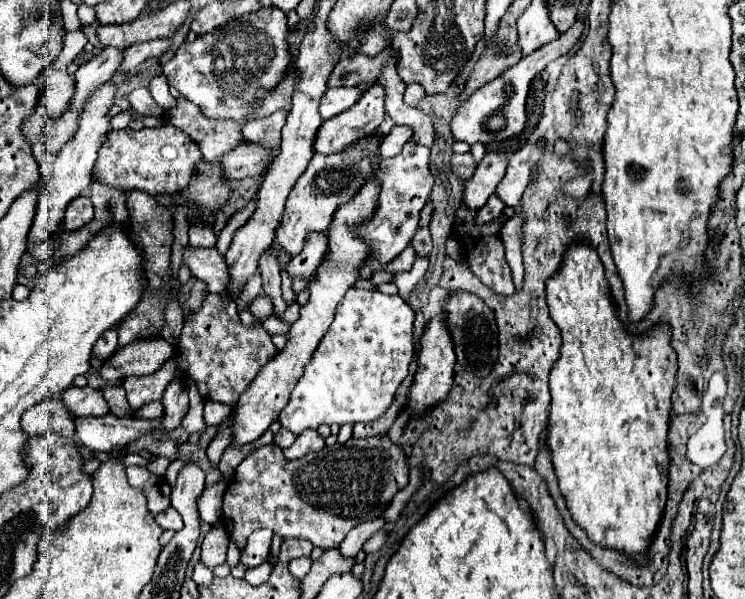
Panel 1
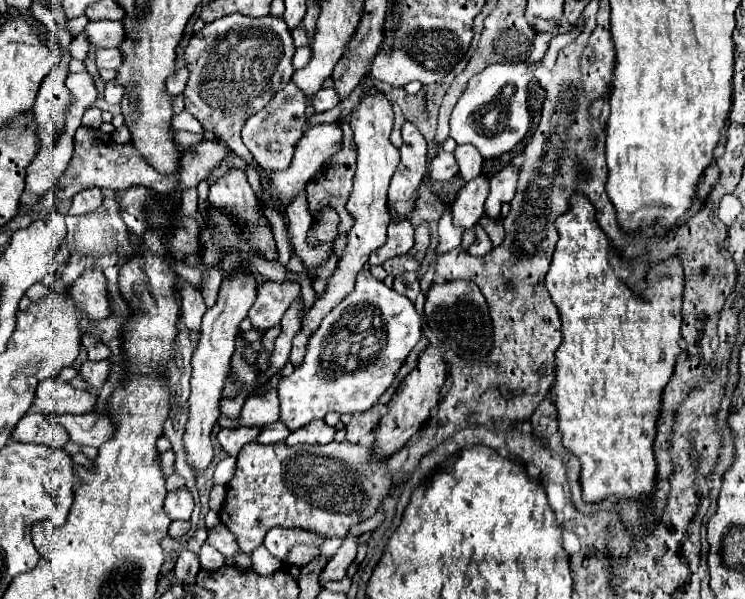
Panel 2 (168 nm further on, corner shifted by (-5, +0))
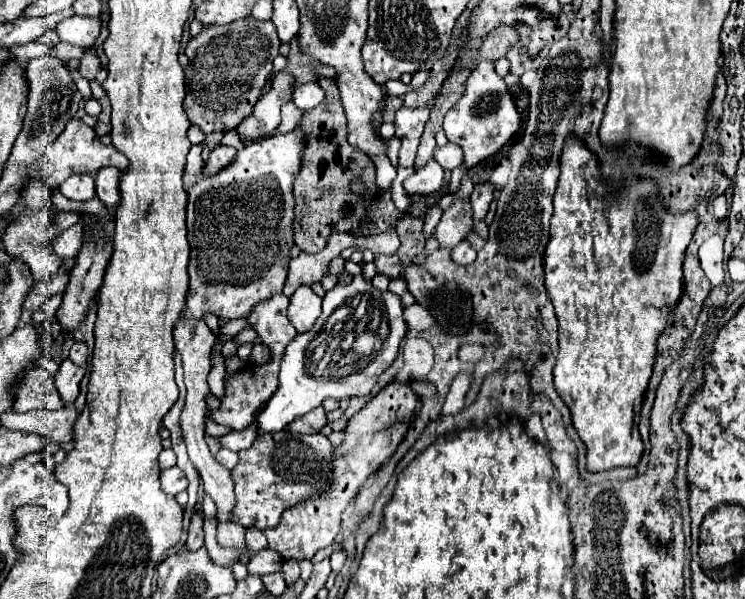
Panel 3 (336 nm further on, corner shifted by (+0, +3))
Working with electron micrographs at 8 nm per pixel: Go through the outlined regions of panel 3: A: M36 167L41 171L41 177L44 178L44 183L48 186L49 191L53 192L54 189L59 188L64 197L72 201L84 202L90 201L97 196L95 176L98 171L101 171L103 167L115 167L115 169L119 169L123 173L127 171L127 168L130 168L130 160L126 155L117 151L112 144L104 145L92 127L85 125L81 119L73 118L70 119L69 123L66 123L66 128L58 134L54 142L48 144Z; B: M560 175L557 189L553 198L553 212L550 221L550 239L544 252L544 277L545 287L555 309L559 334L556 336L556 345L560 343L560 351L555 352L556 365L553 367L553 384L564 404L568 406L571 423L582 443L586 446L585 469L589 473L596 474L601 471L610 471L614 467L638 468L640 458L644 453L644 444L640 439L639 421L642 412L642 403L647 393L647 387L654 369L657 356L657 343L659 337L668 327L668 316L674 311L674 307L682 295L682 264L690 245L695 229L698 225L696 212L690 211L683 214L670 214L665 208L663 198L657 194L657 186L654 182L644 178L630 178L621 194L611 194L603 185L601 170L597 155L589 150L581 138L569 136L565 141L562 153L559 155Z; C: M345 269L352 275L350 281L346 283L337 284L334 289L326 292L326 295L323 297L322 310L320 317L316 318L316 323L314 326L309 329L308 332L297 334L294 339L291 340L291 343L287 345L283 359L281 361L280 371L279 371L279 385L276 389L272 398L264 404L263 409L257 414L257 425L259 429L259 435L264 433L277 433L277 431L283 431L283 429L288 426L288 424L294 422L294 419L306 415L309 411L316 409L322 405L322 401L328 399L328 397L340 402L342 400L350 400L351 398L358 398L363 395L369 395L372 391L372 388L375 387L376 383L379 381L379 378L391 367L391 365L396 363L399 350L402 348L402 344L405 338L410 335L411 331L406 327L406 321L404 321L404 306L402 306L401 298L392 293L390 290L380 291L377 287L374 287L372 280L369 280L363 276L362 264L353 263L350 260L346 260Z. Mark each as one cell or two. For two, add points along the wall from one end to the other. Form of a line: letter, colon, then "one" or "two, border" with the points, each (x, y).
A: two, border (94, 176), (89, 173), (72, 174), (58, 187)
B: one
C: one

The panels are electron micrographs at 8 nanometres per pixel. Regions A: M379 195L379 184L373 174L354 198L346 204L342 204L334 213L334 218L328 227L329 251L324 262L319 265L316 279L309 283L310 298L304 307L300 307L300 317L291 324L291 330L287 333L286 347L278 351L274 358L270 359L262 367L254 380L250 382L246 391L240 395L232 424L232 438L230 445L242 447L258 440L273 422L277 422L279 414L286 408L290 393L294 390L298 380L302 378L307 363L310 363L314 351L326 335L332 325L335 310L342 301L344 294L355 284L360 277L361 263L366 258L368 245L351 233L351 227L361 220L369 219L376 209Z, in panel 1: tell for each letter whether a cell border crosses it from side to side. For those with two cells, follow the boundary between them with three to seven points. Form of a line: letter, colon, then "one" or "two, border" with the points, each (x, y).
A: one

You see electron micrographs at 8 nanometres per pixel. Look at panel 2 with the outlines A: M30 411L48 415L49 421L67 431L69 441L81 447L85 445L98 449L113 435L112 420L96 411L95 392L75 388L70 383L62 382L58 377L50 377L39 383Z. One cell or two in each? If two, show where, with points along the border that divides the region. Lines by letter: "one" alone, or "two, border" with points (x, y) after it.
A: two, border (95, 411), (84, 413), (50, 413), (48, 415)

